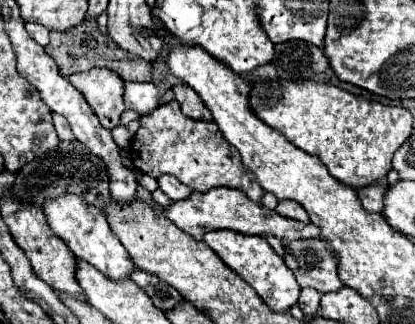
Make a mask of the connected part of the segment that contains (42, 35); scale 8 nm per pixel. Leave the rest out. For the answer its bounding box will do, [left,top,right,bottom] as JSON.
[26,23,48,45]

